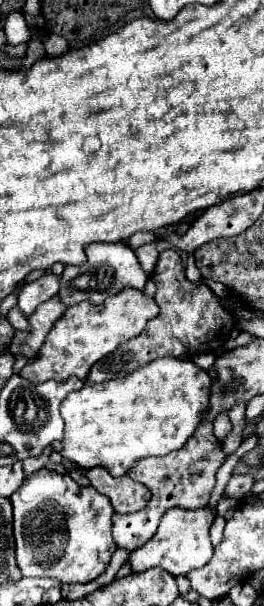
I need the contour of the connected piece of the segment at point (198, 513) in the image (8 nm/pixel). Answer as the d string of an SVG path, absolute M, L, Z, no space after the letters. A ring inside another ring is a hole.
M202 506L196 510L184 510L184 508L170 508L160 520L158 532L146 542L146 546L130 552L128 562L132 564L134 572L142 572L154 566L160 566L168 570L172 576L184 576L190 570L202 568L212 558L212 544L208 538L208 530L214 524L216 518L214 506Z

